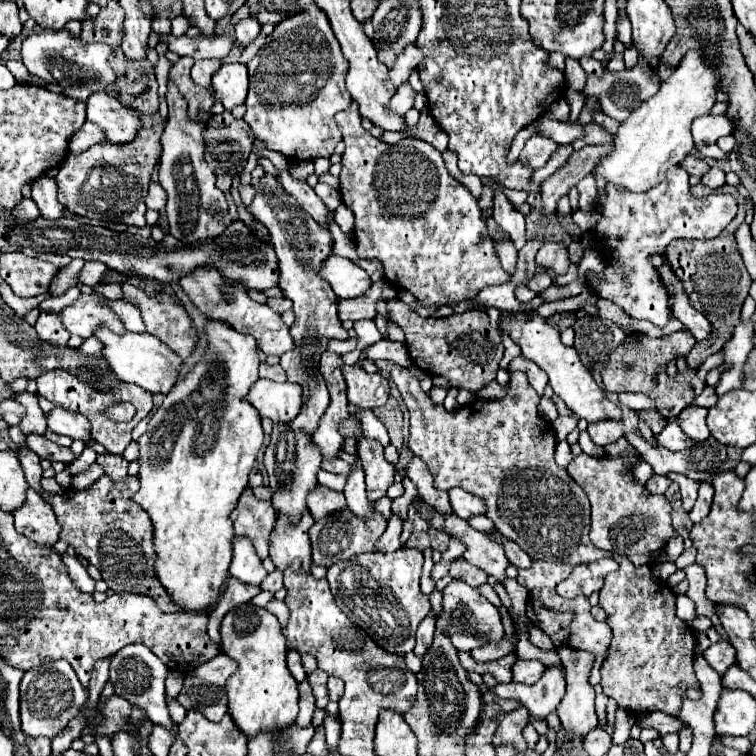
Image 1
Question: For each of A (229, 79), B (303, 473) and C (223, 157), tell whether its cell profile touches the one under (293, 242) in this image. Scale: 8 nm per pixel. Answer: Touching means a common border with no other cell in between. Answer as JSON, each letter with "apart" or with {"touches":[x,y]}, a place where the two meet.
{"A":"apart","B":{"touches":[300,430]},"C":"apart"}

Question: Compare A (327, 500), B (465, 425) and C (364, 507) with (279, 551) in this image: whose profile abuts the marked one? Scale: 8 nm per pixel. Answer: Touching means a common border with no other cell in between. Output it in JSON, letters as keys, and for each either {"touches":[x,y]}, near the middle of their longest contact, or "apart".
{"A":{"touches":[310,514]},"B":"apart","C":"apart"}

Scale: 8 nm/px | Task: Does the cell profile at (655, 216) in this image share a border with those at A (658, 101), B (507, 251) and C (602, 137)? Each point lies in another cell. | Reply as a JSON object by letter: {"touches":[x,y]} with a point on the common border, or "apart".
{"A":{"touches":[643,190]},"B":"apart","C":"apart"}

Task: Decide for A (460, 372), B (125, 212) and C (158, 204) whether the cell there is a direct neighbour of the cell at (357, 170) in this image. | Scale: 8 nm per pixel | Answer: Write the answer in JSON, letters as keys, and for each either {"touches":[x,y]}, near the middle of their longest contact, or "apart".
{"A":{"touches":[462,312]},"B":"apart","C":"apart"}

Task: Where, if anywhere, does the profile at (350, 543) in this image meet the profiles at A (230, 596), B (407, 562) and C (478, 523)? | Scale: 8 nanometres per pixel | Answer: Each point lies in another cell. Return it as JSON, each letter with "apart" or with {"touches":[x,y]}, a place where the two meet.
{"A":"apart","B":{"touches":[351,557]},"C":"apart"}

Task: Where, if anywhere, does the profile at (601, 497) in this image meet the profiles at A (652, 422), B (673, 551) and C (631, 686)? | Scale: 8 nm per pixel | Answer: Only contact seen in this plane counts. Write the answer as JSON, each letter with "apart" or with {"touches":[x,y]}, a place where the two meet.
{"A":"apart","B":{"touches":[669,539]},"C":{"touches":[632,561]}}

